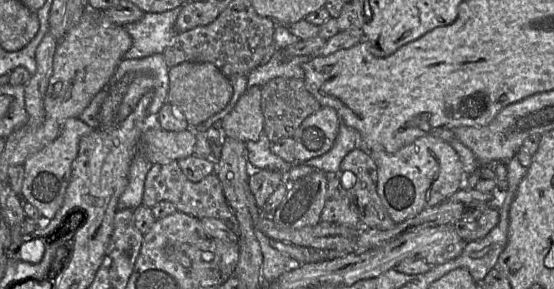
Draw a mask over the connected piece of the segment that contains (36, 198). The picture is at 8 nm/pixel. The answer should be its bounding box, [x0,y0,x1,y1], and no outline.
[21,117,93,219]

